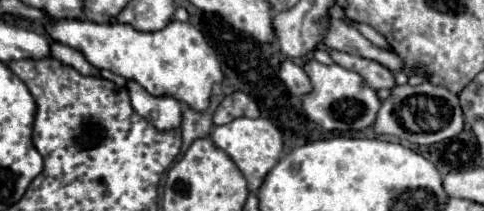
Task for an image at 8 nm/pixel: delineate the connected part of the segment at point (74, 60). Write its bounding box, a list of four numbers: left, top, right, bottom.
[51,44,99,76]

